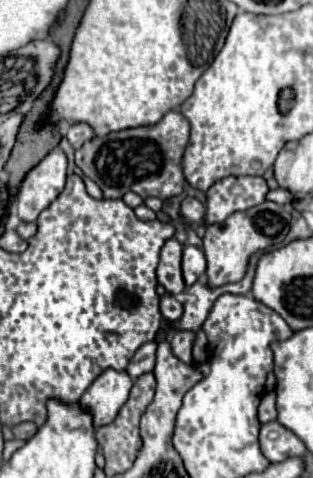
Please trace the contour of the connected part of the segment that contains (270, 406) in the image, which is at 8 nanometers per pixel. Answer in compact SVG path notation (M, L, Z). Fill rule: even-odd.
M268 393L262 397L262 403L258 407L258 419L260 423L268 423L276 419L276 395Z

